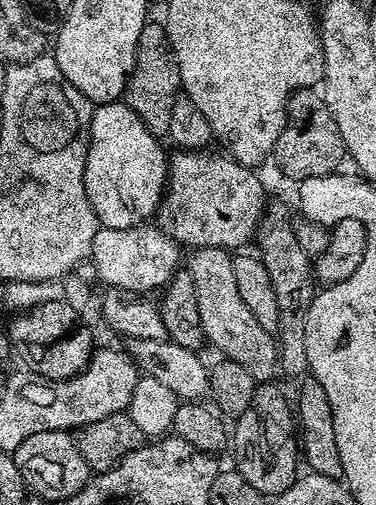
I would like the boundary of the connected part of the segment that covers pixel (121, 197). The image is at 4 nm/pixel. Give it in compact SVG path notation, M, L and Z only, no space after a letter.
M124 102L95 107L90 119L84 190L101 227L136 227L157 213L168 175L168 152L162 149L162 143Z

